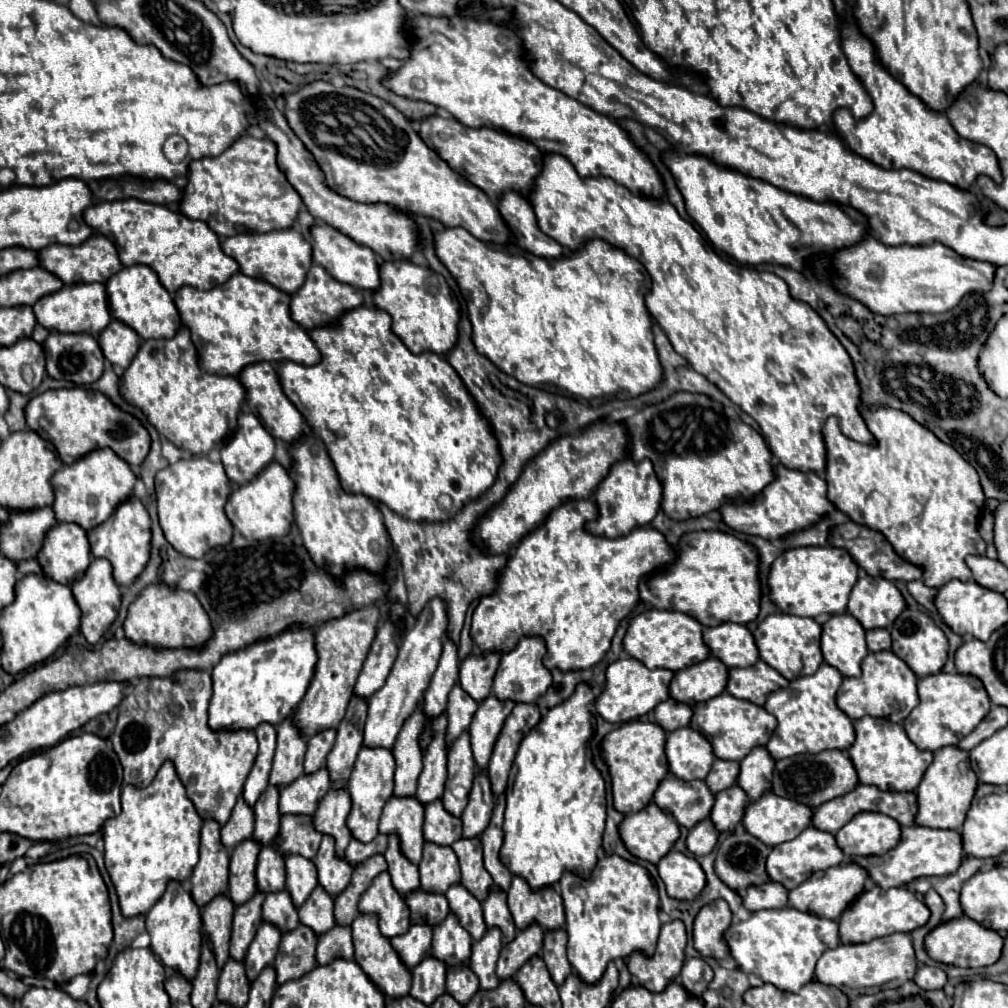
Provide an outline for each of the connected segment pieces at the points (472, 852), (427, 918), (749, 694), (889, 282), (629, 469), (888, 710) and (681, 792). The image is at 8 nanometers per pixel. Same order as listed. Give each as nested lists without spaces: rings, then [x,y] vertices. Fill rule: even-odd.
[[[460,838],[452,846],[454,854],[458,856],[458,864],[462,870],[462,886],[480,902],[488,896],[490,892],[490,874],[486,874],[486,868],[482,866],[482,842],[480,838]]]
[[[416,890],[406,900],[410,908],[410,924],[428,924],[436,926],[448,916],[448,902],[442,894],[426,894],[422,890]]]
[[[758,660],[748,668],[730,668],[726,692],[734,698],[748,700],[752,704],[762,706],[770,692],[788,686],[788,680],[770,668],[766,662]]]
[[[866,238],[834,258],[838,274],[846,282],[832,282],[844,294],[870,306],[874,314],[892,316],[902,312],[942,314],[958,306],[970,292],[988,292],[994,286],[996,266],[956,254],[952,248],[934,242],[932,246],[888,246],[876,238]]]
[[[620,460],[612,466],[610,474],[598,484],[596,504],[598,504],[598,516],[596,520],[586,522],[586,530],[596,536],[618,538],[630,534],[634,528],[652,522],[662,504],[662,486],[658,486],[658,478],[650,462],[634,464],[632,460]]]
[[[870,652],[862,660],[862,674],[858,678],[844,678],[842,686],[836,696],[838,708],[852,720],[862,716],[874,718],[888,718],[890,722],[902,722],[914,706],[918,706],[918,692],[916,692],[916,674],[902,662],[894,652]]]
[[[668,774],[654,792],[658,808],[670,812],[684,828],[692,828],[702,818],[708,818],[710,806],[714,806],[714,794],[710,794],[704,780],[680,780]]]

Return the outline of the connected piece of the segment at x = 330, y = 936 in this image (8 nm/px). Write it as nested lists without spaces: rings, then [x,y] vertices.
[[[334,926],[332,930],[328,930],[318,938],[318,948],[316,948],[318,964],[326,966],[334,962],[334,958],[342,958],[342,960],[354,958],[352,934],[348,926]]]

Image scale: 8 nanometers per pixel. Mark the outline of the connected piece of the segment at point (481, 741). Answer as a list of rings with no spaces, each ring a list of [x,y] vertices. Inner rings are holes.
[[[488,696],[484,702],[480,702],[478,714],[474,714],[474,722],[470,724],[468,734],[470,734],[472,754],[480,774],[486,774],[494,742],[506,718],[510,716],[512,708],[514,708],[514,702],[498,702],[498,698]]]

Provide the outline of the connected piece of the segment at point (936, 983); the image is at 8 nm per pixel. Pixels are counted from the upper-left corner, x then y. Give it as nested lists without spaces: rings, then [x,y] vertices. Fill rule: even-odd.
[[[920,966],[918,972],[914,974],[914,982],[922,988],[922,990],[938,990],[944,988],[946,984],[946,972],[938,966]]]

